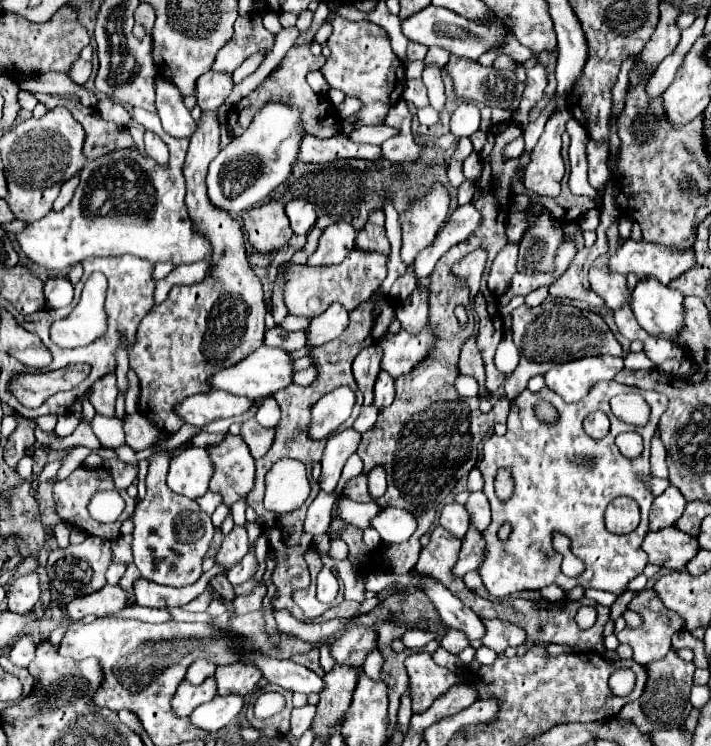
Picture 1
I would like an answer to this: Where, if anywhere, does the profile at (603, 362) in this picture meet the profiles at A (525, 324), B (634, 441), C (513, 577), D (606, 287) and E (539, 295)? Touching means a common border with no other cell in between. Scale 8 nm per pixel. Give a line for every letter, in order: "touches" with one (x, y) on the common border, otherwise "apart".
A: touches (582, 357)
B: apart
C: touches (581, 398)
D: apart
E: apart

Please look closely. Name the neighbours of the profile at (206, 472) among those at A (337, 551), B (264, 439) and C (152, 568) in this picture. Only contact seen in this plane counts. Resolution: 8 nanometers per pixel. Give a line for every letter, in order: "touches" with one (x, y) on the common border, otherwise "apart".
A: apart
B: apart
C: touches (170, 487)

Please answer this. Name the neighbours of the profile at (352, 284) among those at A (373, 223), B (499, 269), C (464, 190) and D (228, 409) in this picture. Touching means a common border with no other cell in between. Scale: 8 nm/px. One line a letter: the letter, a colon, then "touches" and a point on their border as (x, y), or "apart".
A: touches (370, 251)
B: apart
C: apart
D: apart

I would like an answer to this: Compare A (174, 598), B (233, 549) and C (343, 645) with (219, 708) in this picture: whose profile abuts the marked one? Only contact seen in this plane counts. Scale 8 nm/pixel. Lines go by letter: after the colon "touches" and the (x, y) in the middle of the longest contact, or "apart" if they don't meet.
A: apart
B: apart
C: apart

